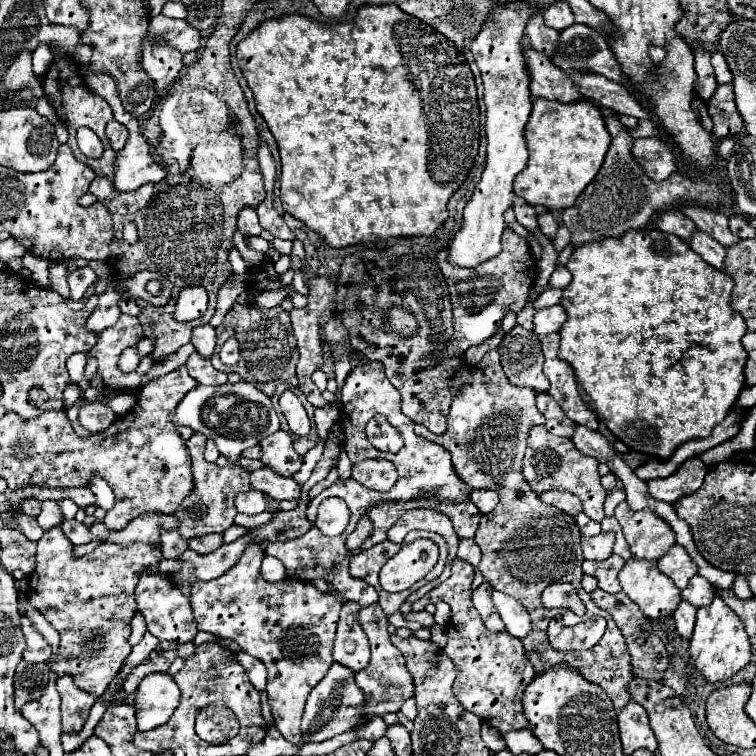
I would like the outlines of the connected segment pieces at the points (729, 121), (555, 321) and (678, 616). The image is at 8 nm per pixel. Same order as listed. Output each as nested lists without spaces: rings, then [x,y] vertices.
[[[719,84],[715,94],[711,96],[707,104],[707,112],[713,120],[713,136],[717,140],[735,136],[743,128],[743,118],[737,112],[735,96],[733,96],[733,84]]]
[[[557,304],[557,306],[551,306],[551,308],[543,308],[543,310],[539,310],[537,314],[535,314],[535,318],[533,318],[533,324],[535,324],[535,334],[539,336],[539,338],[545,338],[545,336],[549,336],[549,334],[553,334],[553,332],[557,332],[561,326],[563,326],[563,322],[565,322],[565,312],[561,310],[561,306]]]
[[[685,600],[677,606],[677,610],[673,612],[673,620],[677,624],[677,634],[683,640],[691,640],[693,634],[693,626],[695,626],[695,612],[697,608],[693,604],[687,604]]]

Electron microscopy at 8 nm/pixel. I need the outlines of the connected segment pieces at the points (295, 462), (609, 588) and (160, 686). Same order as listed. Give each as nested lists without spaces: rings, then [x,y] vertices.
[[[279,430],[275,432],[275,436],[267,436],[267,440],[261,440],[259,446],[263,448],[261,462],[273,472],[281,476],[293,476],[295,472],[299,472],[303,458],[293,450],[289,432]]]
[[[615,554],[603,562],[593,562],[593,560],[583,562],[583,574],[595,576],[599,582],[597,586],[609,594],[615,594],[621,590],[619,580],[617,580],[617,574],[621,568],[623,568],[623,558],[619,558]]]
[[[169,674],[145,676],[135,692],[137,728],[141,732],[165,724],[179,704],[179,688]]]

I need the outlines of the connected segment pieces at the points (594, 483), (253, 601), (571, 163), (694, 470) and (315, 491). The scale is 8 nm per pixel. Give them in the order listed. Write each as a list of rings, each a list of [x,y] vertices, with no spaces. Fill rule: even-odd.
[[[535,426],[529,432],[529,442],[527,442],[527,450],[525,450],[525,460],[523,460],[523,476],[529,482],[529,486],[533,488],[533,492],[541,494],[547,490],[567,490],[573,492],[581,498],[583,502],[583,512],[601,522],[605,518],[603,514],[603,500],[607,496],[607,492],[601,486],[601,476],[597,474],[597,466],[599,462],[595,458],[583,456],[575,444],[571,444],[569,438],[559,438],[551,432],[547,432],[545,426]]]
[[[249,544],[239,564],[227,574],[209,582],[193,582],[191,608],[199,630],[237,642],[243,652],[267,666],[267,696],[275,726],[285,740],[299,744],[303,704],[315,684],[323,678],[323,672],[333,664],[331,648],[341,602],[331,594],[319,592],[309,582],[267,582],[261,576],[261,558],[261,546]]]
[[[533,100],[533,112],[531,112],[527,128],[525,128],[525,142],[527,142],[527,150],[529,150],[529,162],[527,162],[527,168],[523,172],[519,172],[515,178],[515,194],[531,206],[543,206],[547,210],[565,210],[575,204],[577,196],[597,176],[597,172],[603,164],[603,158],[609,150],[611,136],[605,128],[605,120],[601,116],[599,106],[595,106],[589,100],[581,100],[575,104]]]
[[[691,458],[673,476],[649,480],[647,486],[653,498],[663,500],[667,504],[675,504],[675,500],[679,500],[681,496],[693,494],[697,488],[701,488],[705,474],[707,466],[699,458]]]
[[[333,468],[331,472],[327,475],[325,480],[317,483],[309,492],[309,500],[313,500],[318,494],[320,494],[324,489],[330,487],[338,479],[337,468]]]

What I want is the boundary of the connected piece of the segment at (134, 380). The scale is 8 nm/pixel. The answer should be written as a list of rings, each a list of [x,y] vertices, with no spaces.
[[[121,314],[115,326],[105,328],[99,334],[97,344],[93,346],[91,354],[99,362],[99,376],[103,378],[105,386],[115,390],[135,390],[139,380],[137,376],[127,376],[117,368],[119,356],[125,348],[137,344],[143,338],[143,328],[135,316]]]

